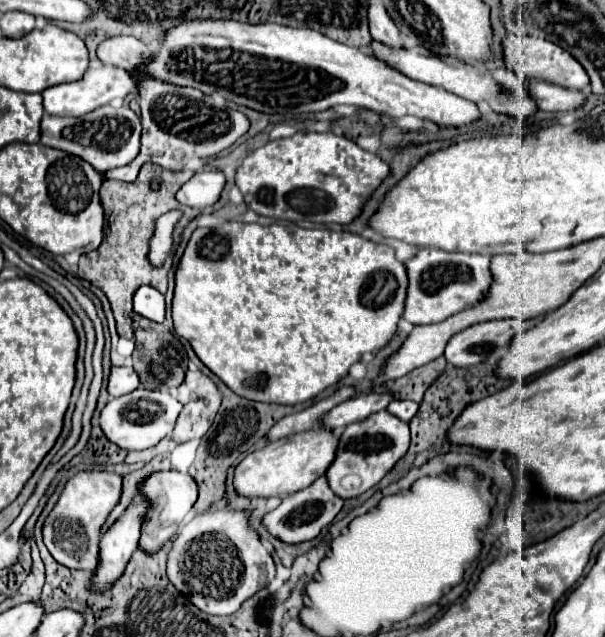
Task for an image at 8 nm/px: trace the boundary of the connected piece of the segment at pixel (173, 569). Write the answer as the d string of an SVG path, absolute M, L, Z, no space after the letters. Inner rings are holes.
M223 509L195 515L183 525L169 551L167 575L205 613L231 615L255 591L267 587L275 577L275 563L257 531L249 525L249 511Z

